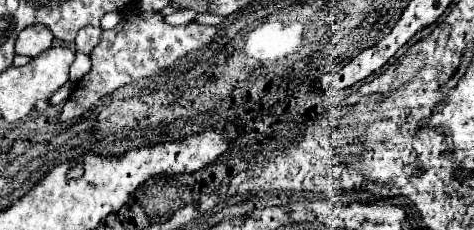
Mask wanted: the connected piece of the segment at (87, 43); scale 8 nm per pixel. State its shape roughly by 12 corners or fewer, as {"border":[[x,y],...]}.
{"border":[[83,27],[75,39],[75,51],[91,53],[99,43],[101,27]]}

